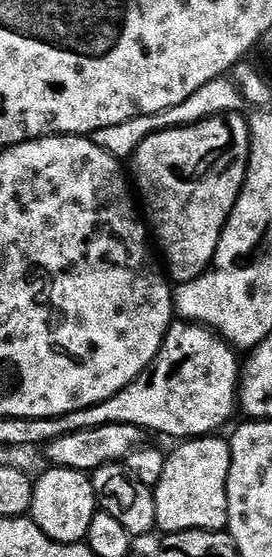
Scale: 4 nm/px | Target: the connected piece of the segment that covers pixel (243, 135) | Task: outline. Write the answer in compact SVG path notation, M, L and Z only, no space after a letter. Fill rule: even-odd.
M235 113L203 118L191 126L172 125L167 128L171 130L160 128L135 149L133 182L138 193L139 190L143 193L143 202L151 213L149 230L172 283L192 282L206 272L215 258L225 224L229 216L235 213L239 193L247 179L247 162L251 158L251 128L248 119Z

